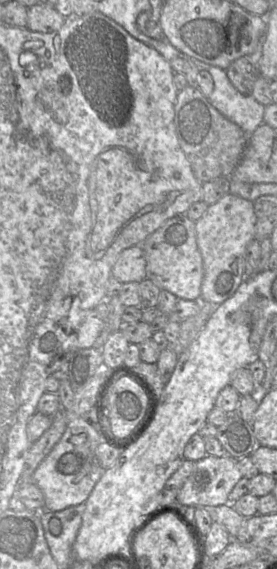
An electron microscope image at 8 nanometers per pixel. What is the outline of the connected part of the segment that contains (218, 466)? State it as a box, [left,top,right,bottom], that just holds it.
[177,455,243,507]

